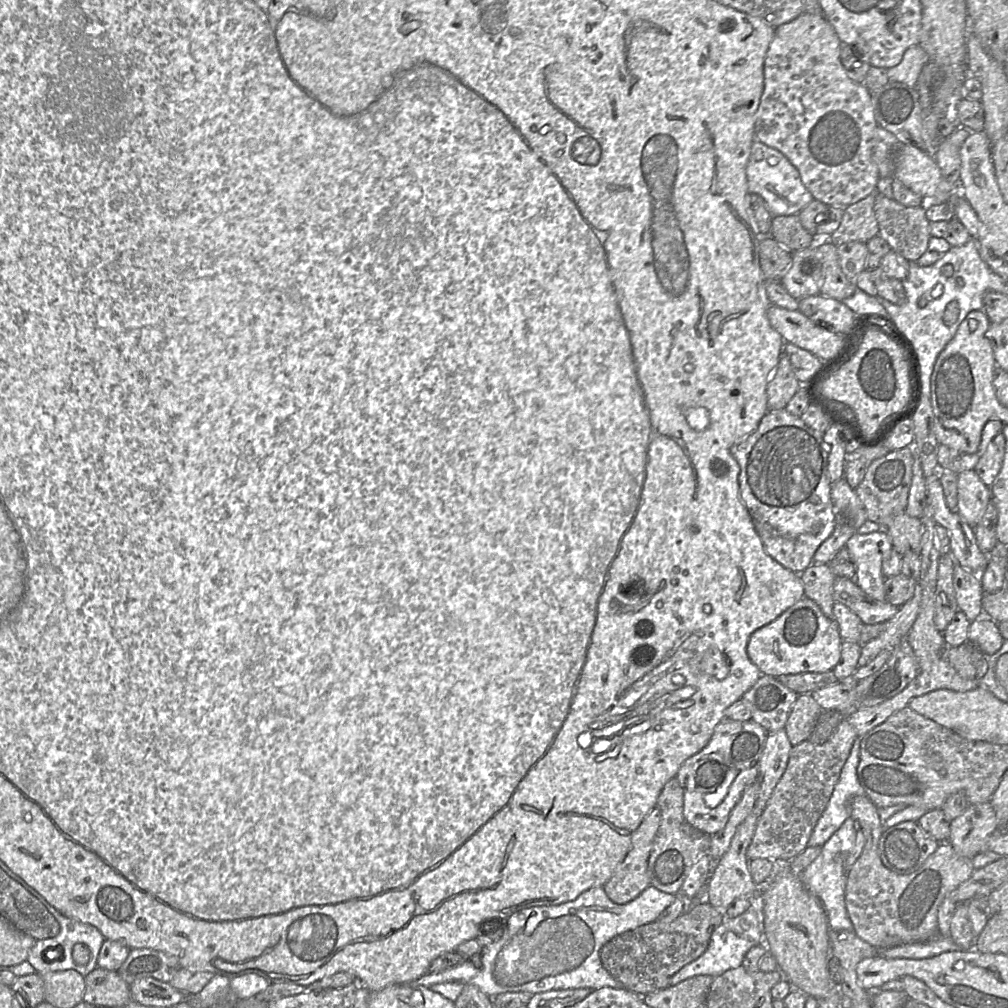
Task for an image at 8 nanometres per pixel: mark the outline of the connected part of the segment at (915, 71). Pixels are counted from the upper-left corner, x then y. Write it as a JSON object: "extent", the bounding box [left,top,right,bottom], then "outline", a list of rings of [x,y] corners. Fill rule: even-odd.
{"extent":[887,45,930,87],"outline":[[[914,45],[908,48],[904,52],[901,62],[887,70],[889,81],[902,82],[914,87],[922,68],[929,60],[930,57],[921,46]]]}

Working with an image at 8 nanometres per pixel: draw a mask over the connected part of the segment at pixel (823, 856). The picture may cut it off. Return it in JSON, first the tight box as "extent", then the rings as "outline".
{"extent":[799,818,860,932],"outline":[[[848,818],[842,826],[821,847],[817,858],[800,874],[799,879],[805,888],[815,895],[825,909],[829,928],[834,931],[854,932],[854,926],[847,913],[845,904],[845,888],[847,873],[845,860],[854,846],[857,830],[860,826],[851,818]]]}

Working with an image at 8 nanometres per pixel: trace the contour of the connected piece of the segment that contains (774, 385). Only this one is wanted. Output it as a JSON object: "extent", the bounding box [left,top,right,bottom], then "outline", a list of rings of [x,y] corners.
{"extent":[766,352,801,411],"outline":[[[782,352],[766,389],[768,411],[786,408],[801,385],[794,374],[788,355]]]}

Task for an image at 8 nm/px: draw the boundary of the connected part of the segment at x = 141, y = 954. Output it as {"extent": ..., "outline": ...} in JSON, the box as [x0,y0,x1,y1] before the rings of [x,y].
{"extent":[117,948,179,985],"outline":[[[134,948],[130,950],[127,959],[117,972],[128,985],[144,977],[152,977],[169,983],[179,967],[178,961],[173,956],[162,951]]]}

